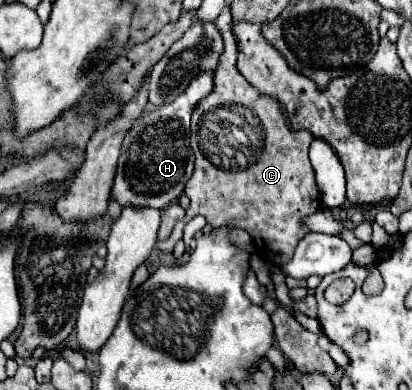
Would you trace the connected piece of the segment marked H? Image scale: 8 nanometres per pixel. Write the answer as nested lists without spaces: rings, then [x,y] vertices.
[[[200,73],[176,101],[146,111],[134,123],[134,127],[124,137],[118,171],[110,193],[110,197],[120,207],[132,205],[162,209],[182,195],[186,181],[194,171],[194,153],[190,147],[190,117],[196,103],[212,93],[212,87],[212,73]]]

